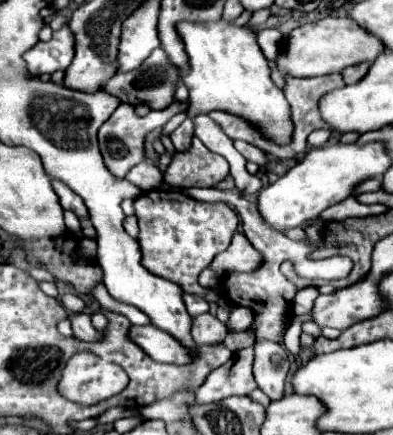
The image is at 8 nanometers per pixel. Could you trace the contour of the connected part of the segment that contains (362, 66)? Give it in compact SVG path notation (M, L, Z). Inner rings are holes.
M358 63L358 65L346 67L342 71L342 77L344 77L346 83L356 83L356 81L360 81L360 75L366 75L368 67L370 67L370 63Z

